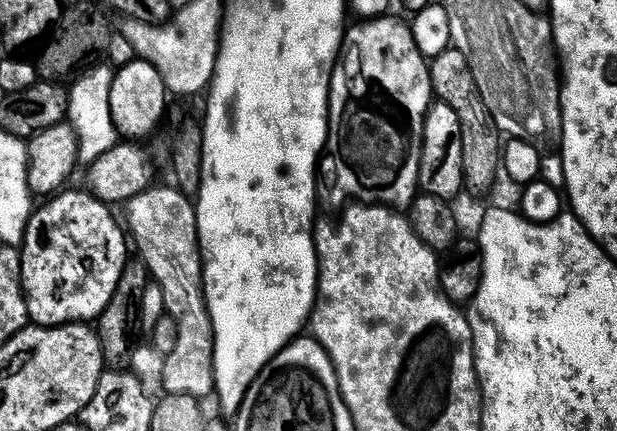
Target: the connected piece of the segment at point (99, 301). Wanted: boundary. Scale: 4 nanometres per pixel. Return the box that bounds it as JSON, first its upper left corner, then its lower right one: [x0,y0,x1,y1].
[20,191,128,328]

